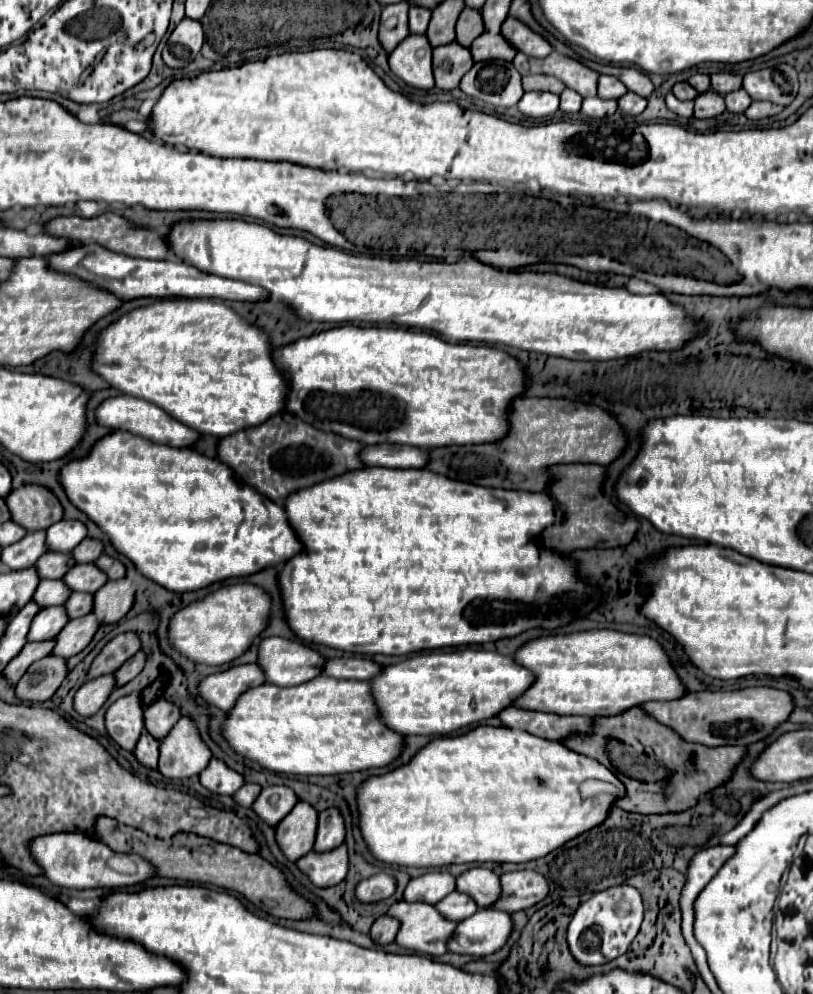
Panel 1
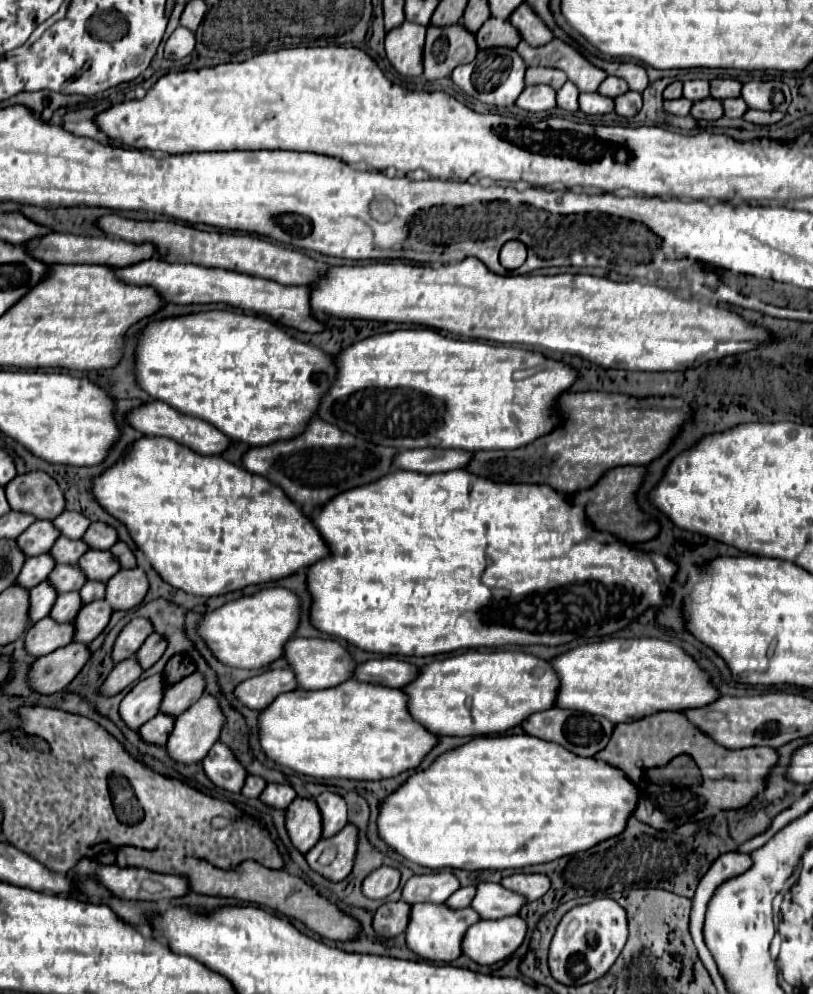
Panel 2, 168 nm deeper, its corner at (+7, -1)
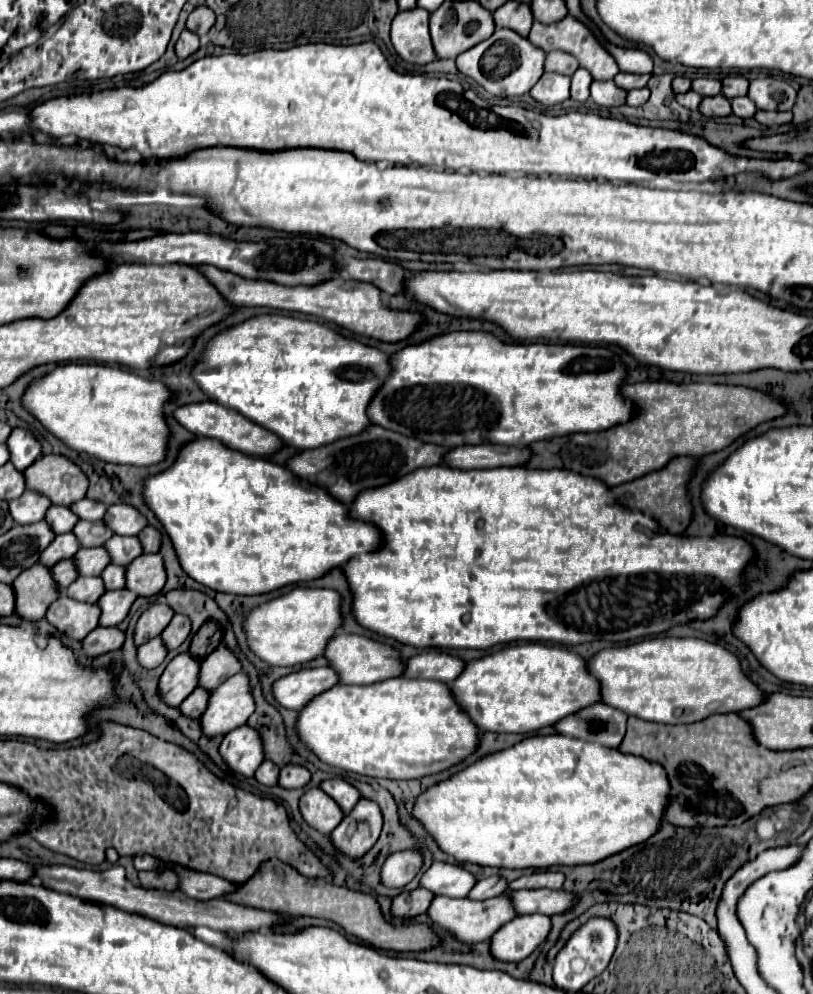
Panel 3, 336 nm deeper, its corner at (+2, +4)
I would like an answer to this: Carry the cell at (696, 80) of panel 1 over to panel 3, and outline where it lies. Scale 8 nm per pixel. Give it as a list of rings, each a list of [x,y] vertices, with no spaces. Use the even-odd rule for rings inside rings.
[[[697,78],[693,80],[693,90],[701,96],[717,96],[721,94],[721,82],[713,78]]]

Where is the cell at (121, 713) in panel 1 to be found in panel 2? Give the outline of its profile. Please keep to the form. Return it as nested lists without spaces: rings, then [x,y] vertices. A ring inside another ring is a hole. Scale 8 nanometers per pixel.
[[[152,675],[144,681],[138,681],[136,687],[130,693],[126,693],[126,697],[120,701],[120,707],[118,707],[118,713],[126,723],[126,727],[138,729],[148,719],[158,715],[164,689],[166,685],[162,681],[162,675]]]

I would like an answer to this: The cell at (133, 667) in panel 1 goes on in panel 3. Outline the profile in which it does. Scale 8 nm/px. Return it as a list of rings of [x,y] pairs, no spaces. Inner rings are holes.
[[[175,614],[173,620],[171,620],[171,624],[169,624],[169,626],[165,628],[165,632],[161,634],[161,638],[163,638],[165,646],[167,646],[169,650],[173,650],[173,648],[179,648],[179,646],[185,642],[185,638],[189,636],[189,632],[191,632],[189,616]]]

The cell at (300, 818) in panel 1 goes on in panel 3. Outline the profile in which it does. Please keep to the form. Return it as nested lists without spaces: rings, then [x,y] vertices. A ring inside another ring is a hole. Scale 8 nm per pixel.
[[[311,788],[301,796],[299,802],[301,814],[303,818],[319,832],[329,834],[333,832],[333,828],[343,820],[343,812],[339,808],[339,804],[327,796],[321,788]]]

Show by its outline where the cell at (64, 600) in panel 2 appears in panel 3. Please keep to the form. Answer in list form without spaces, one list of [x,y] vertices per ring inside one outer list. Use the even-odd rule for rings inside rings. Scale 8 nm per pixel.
[[[79,576],[67,590],[65,594],[73,600],[79,602],[89,602],[95,604],[103,594],[105,594],[105,584],[101,582],[101,576]]]

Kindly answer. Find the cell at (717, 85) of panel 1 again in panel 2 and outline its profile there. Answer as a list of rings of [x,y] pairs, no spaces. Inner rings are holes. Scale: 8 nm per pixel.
[[[714,79],[710,81],[710,95],[714,99],[728,99],[728,97],[740,97],[740,81],[736,79]]]

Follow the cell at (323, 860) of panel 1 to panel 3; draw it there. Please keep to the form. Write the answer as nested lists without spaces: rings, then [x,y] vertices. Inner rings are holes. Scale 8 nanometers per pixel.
[[[361,798],[355,808],[343,818],[343,822],[331,832],[333,842],[339,850],[343,850],[351,858],[361,858],[379,838],[383,828],[381,808],[373,800]],[[351,822],[357,822],[353,836],[347,836],[347,828]]]

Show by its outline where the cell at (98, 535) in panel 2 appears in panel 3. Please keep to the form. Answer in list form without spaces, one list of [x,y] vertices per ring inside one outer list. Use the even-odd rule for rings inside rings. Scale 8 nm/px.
[[[125,502],[109,506],[103,522],[119,536],[135,536],[147,526],[147,518],[137,508]]]

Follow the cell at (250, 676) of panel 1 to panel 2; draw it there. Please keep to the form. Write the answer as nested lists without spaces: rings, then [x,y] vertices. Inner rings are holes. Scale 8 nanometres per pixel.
[[[276,669],[276,671],[266,671],[256,677],[250,677],[242,683],[236,685],[234,697],[244,703],[250,709],[264,709],[278,693],[296,689],[296,681],[292,677],[294,673],[290,669]]]

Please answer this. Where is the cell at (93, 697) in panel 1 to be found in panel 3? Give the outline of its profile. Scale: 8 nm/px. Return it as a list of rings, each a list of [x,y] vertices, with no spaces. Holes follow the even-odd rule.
[[[159,636],[151,638],[143,646],[139,646],[139,652],[137,652],[141,666],[145,666],[145,668],[157,668],[165,660],[165,656],[167,656],[167,648]]]

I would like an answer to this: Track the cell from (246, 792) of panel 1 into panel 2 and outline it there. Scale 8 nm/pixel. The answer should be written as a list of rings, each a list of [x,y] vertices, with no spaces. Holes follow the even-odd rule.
[[[250,775],[250,777],[246,779],[244,787],[242,787],[242,795],[244,795],[244,797],[258,797],[258,795],[264,791],[264,787],[266,787],[266,781],[264,781],[262,777]]]

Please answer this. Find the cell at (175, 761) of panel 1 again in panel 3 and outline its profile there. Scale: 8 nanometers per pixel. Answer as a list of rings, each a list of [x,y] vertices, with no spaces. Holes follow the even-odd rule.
[[[239,672],[211,692],[209,706],[201,716],[203,732],[207,736],[227,734],[237,726],[243,726],[253,712],[255,700],[251,682],[245,672]]]

